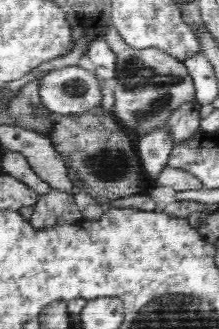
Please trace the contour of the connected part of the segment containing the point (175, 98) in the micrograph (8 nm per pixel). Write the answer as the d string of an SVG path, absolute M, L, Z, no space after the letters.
M112 24L105 29L107 34L104 41L116 55L114 114L121 120L121 125L139 139L155 127L167 123L171 114L194 99L194 81L183 60L167 54L158 47L137 49L129 46Z

